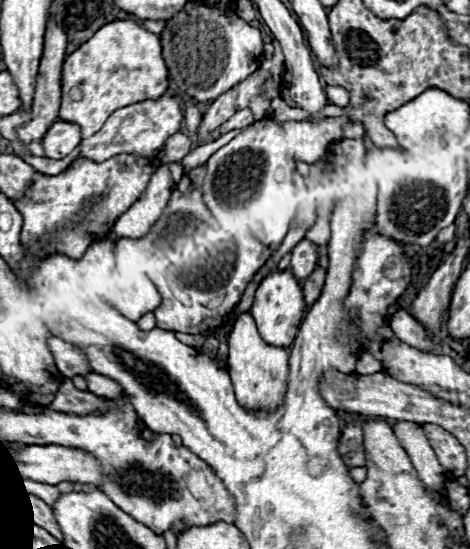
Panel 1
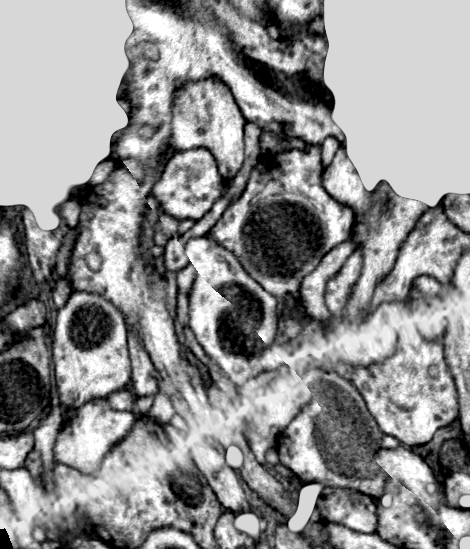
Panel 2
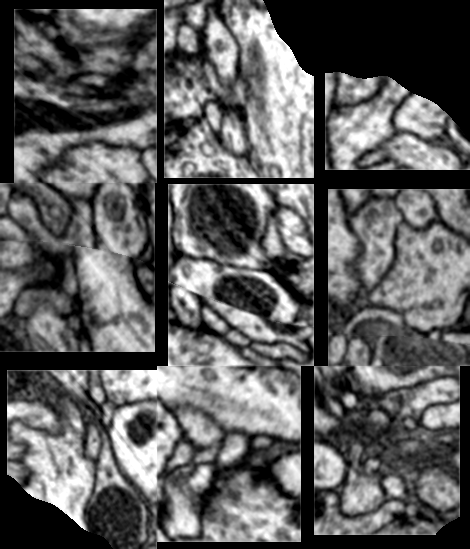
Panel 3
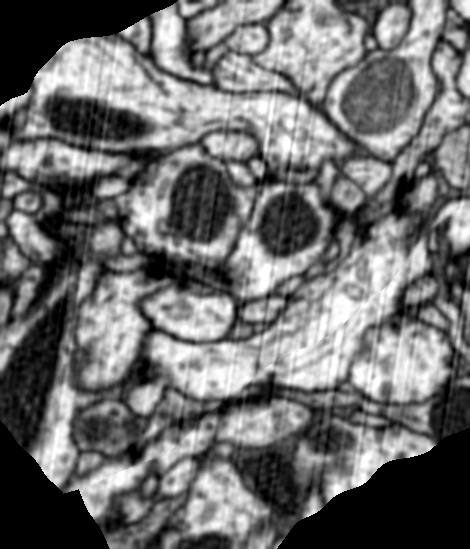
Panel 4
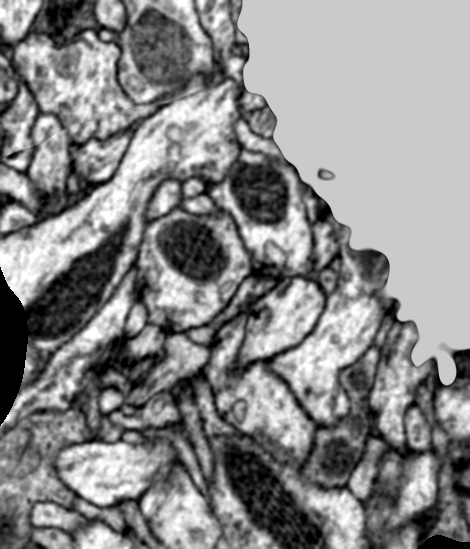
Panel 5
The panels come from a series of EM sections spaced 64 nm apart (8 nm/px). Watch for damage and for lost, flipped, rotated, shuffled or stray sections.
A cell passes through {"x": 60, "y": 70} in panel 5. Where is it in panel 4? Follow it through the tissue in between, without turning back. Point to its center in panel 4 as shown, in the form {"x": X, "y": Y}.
{"x": 312, "y": 41}

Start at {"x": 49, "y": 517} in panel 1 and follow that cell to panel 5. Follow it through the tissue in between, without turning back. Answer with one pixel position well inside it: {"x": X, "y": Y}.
{"x": 61, "y": 542}

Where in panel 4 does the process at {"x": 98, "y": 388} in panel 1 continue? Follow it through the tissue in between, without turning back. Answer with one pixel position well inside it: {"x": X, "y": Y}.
{"x": 31, "y": 202}

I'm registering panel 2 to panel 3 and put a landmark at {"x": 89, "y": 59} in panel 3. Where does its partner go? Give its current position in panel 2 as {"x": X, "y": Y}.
{"x": 282, "y": 13}

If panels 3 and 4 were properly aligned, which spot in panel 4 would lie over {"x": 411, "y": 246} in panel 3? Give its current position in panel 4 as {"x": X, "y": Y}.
{"x": 282, "y": 53}

